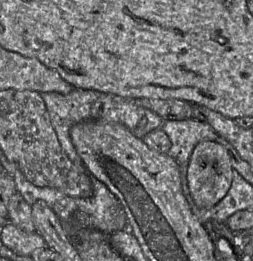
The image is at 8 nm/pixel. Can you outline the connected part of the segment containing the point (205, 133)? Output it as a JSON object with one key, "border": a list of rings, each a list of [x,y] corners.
{"border":[[[193,118],[164,121],[160,128],[168,135],[171,141],[171,148],[167,154],[179,166],[183,195],[188,203],[193,202],[186,182],[191,155],[198,143],[202,141],[217,141],[218,134],[207,122]]]}

